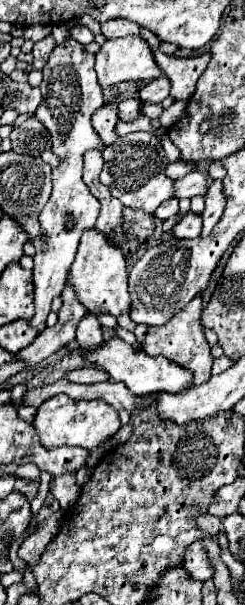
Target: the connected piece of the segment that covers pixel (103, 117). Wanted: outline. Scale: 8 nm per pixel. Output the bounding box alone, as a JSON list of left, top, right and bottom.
[92,104,118,144]

